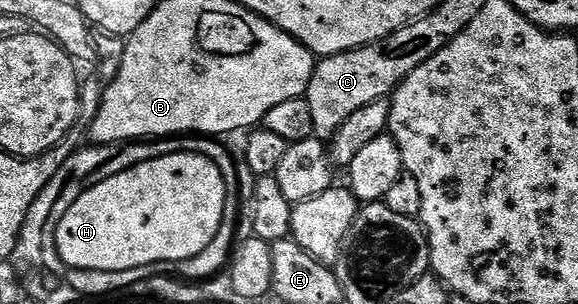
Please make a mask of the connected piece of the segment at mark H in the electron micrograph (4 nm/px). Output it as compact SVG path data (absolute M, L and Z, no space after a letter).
M198 152L166 153L162 157L145 161L136 167L125 169L111 177L95 180L93 184L83 191L80 199L76 199L76 203L72 203L72 207L68 207L68 215L64 215L60 219L56 243L58 244L58 250L62 256L63 263L70 269L91 269L92 271L115 273L116 271L139 269L145 265L164 263L165 261L187 261L196 255L200 255L204 250L211 248L211 246L217 242L214 240L217 239L218 232L222 229L222 220L225 219L226 212L228 212L228 206L226 204L226 184L224 183L224 175L220 175L220 167L216 167L216 163L212 163L206 157L201 157Z

